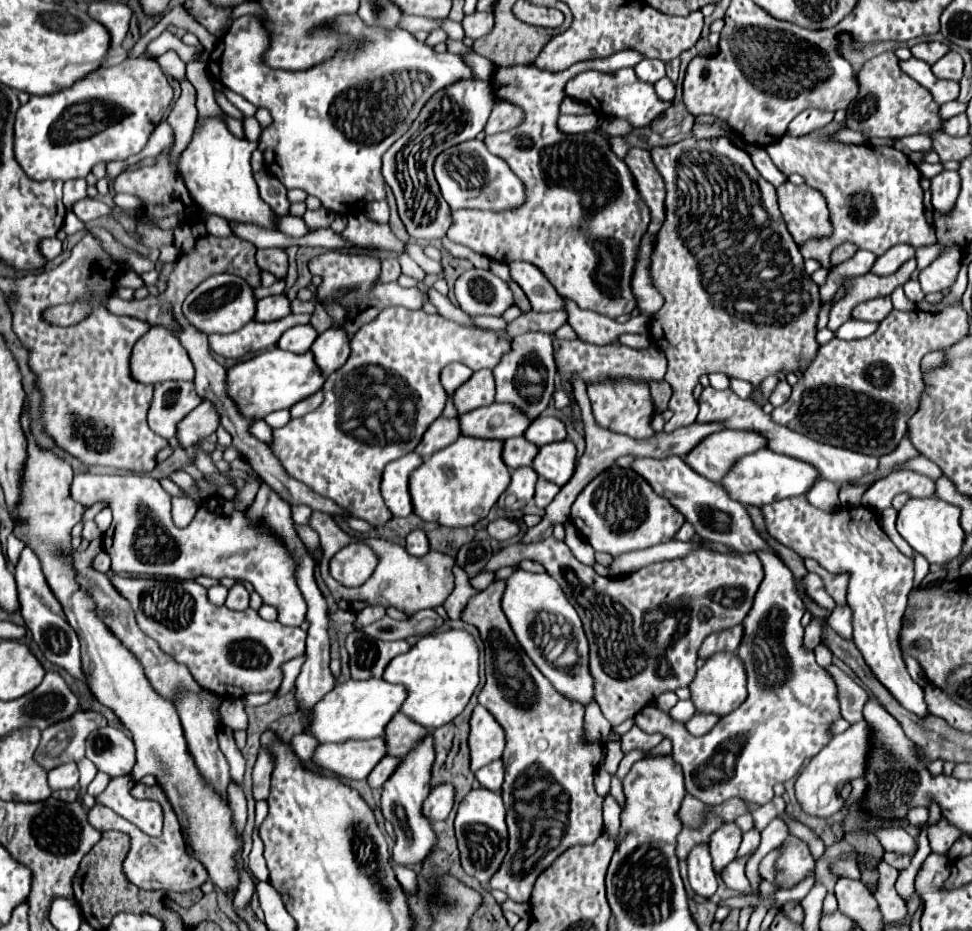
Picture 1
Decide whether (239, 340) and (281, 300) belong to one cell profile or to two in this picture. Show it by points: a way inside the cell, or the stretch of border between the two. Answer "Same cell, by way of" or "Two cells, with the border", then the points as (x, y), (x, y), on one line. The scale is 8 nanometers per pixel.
Two cells, with the border (253, 320), (260, 323), (271, 323), (272, 321), (279, 321), (280, 319), (284, 319), (284, 317), (287, 317), (291, 314)

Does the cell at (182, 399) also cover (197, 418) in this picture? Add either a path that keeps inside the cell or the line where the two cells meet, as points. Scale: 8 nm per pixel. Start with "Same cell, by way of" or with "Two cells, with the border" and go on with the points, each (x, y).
Two cells, with the border (175, 437), (178, 423), (192, 409), (197, 408), (203, 402)

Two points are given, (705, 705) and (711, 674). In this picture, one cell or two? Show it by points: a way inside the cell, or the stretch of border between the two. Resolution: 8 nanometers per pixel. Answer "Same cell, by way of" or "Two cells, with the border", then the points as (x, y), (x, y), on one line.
Same cell, by way of (718, 690)

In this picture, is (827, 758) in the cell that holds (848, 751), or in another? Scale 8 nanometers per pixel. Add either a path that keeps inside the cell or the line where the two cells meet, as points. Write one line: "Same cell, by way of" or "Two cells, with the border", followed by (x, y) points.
Same cell, by way of (838, 757)

